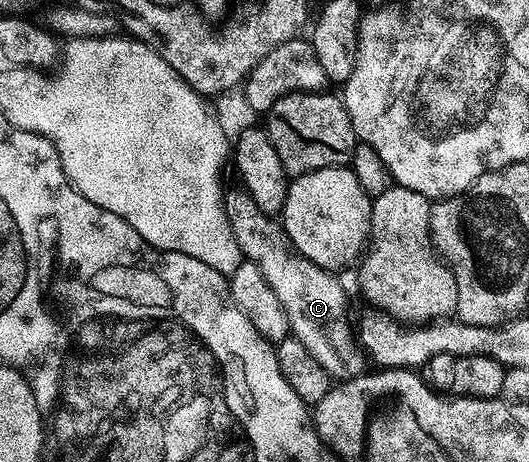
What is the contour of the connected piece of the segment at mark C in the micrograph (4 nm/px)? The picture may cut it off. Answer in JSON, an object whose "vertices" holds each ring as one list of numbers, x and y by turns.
{"vertices":[[245,189,237,190,227,190,223,194,222,200,224,201,224,213,228,217,228,225,232,225,232,237,236,237,236,245,240,245,243,260,247,263,255,263,264,273,264,277,272,285,272,291,276,293,276,297,280,297,280,301,288,313,290,335,301,341,305,348,312,353,312,357,316,357,316,361,320,361,323,372,327,376,335,375,335,380,338,381,353,379,363,370,364,359,356,348,356,339,351,328,350,331,347,328,346,291,338,284,339,276,308,261,308,257,304,257,296,249,296,245,292,245,281,222,275,216,264,213,264,209,260,209,260,205,256,205,256,201,252,201,252,197]]}

